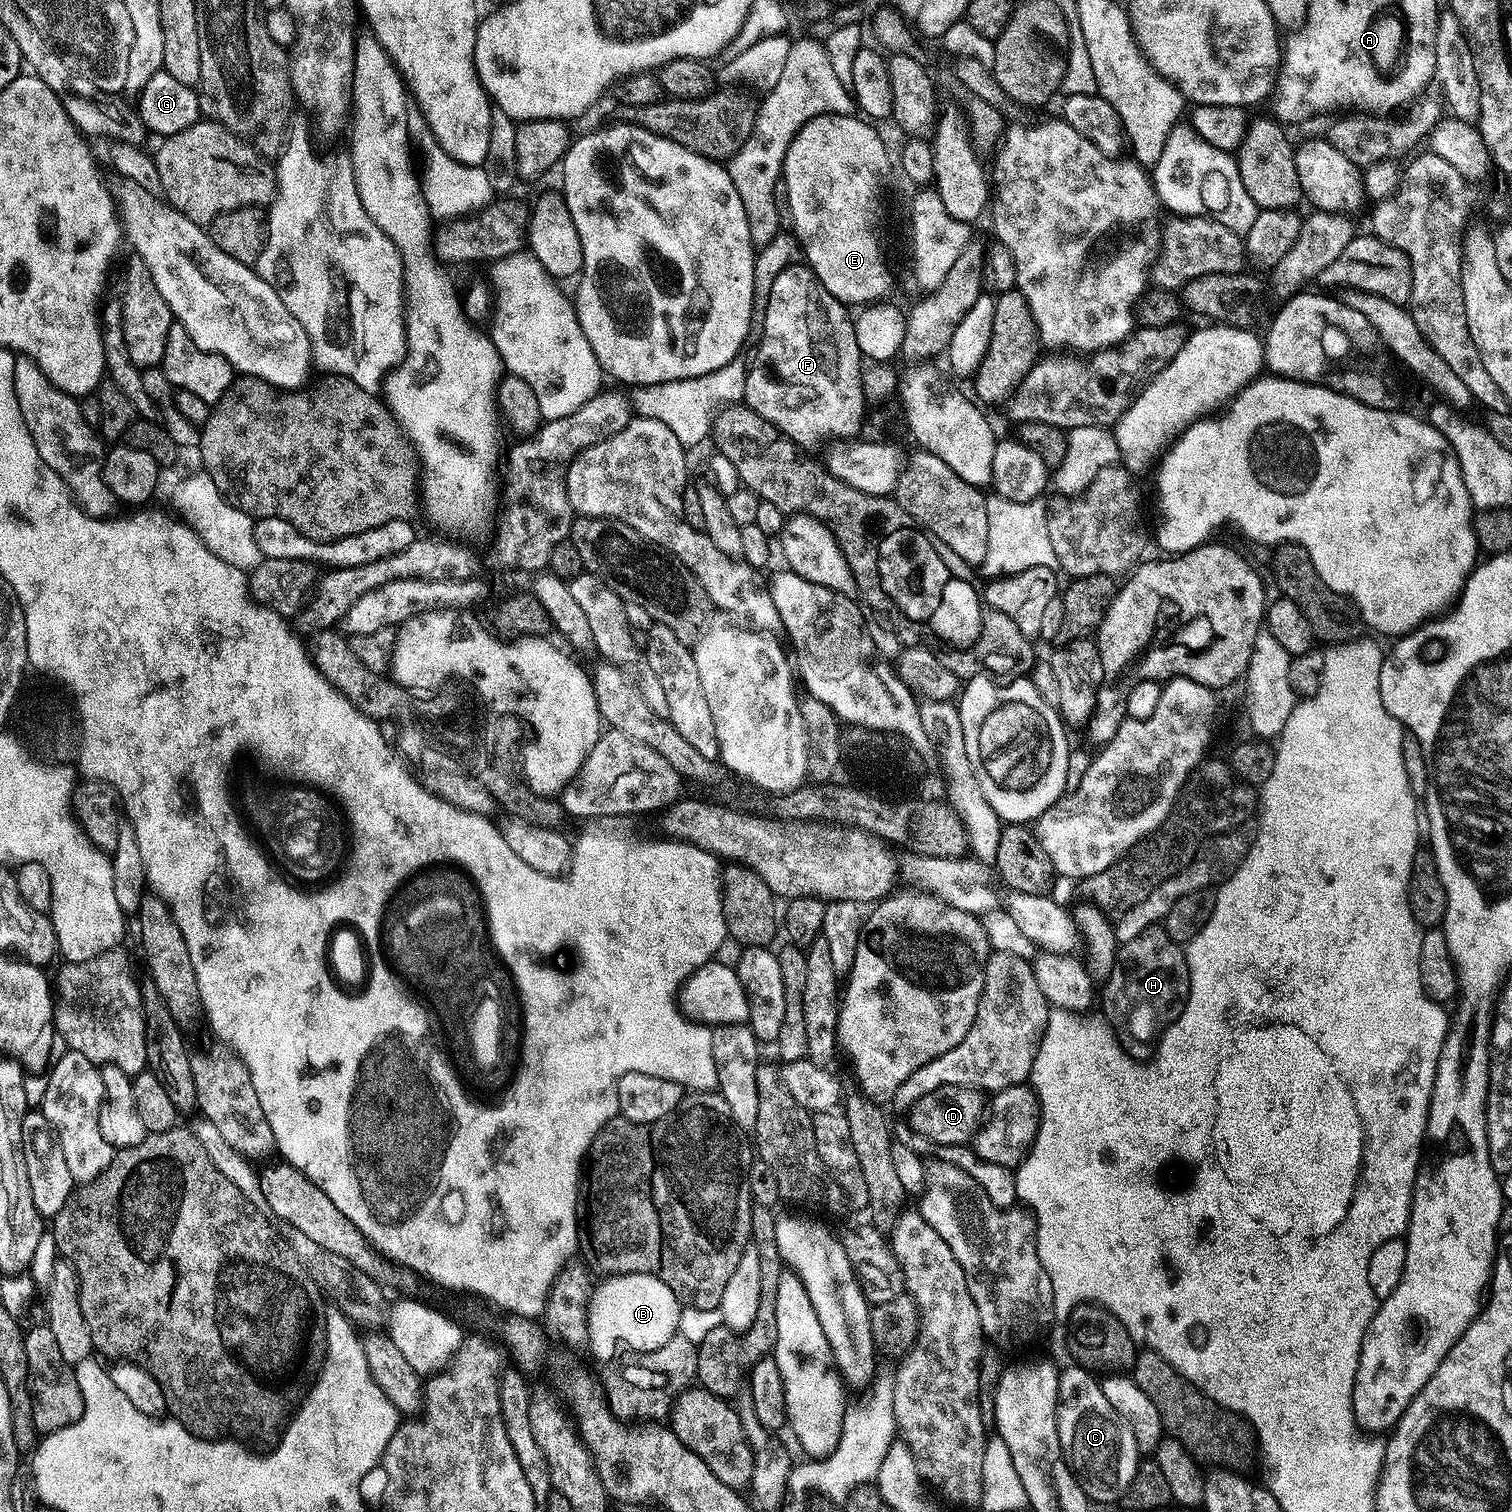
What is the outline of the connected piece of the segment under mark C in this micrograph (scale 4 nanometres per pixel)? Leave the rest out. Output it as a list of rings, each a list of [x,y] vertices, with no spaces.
[[[1079,1366],[1059,1369],[1056,1421],[1058,1438],[1064,1451],[1064,1461],[1079,1478],[1089,1501],[1123,1497],[1142,1459],[1134,1438],[1134,1430],[1120,1417],[1118,1410],[1106,1402],[1100,1380],[1089,1369]]]

